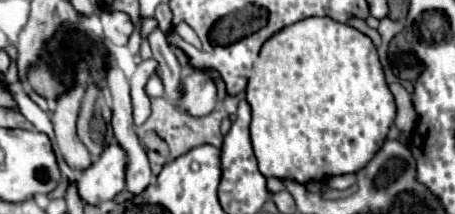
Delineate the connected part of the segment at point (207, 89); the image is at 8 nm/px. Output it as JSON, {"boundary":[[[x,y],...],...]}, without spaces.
{"boundary":[[[192,70],[190,74],[186,74],[182,84],[184,84],[184,96],[178,102],[180,108],[184,106],[188,114],[200,114],[200,116],[206,116],[214,110],[218,100],[216,86],[202,70]]]}

